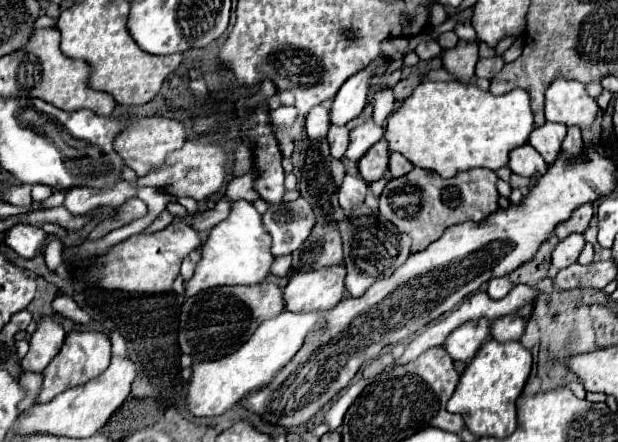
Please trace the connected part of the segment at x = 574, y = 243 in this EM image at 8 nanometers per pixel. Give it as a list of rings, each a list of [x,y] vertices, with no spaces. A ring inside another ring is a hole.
[[[574,233],[574,235],[566,237],[564,241],[560,241],[558,247],[556,247],[554,253],[552,253],[552,267],[560,271],[562,267],[572,265],[572,263],[578,259],[578,255],[580,255],[584,243],[586,243],[584,237],[578,235],[578,233]]]

